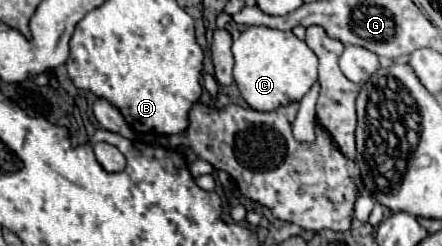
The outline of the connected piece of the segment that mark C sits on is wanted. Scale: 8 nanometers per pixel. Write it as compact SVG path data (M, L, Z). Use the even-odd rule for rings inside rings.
M248 27L234 41L232 53L236 59L234 81L244 101L254 111L274 111L276 107L284 105L284 99L286 103L302 101L302 97L318 81L316 55L292 31L280 31L270 27Z

